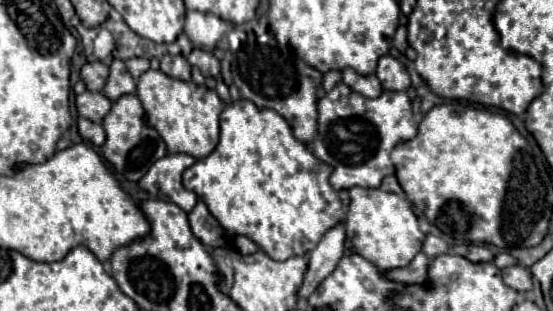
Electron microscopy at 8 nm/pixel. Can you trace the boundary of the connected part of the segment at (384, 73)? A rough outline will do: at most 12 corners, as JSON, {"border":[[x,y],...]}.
{"border":[[389,54],[375,74],[383,90],[407,90],[407,68]]}

